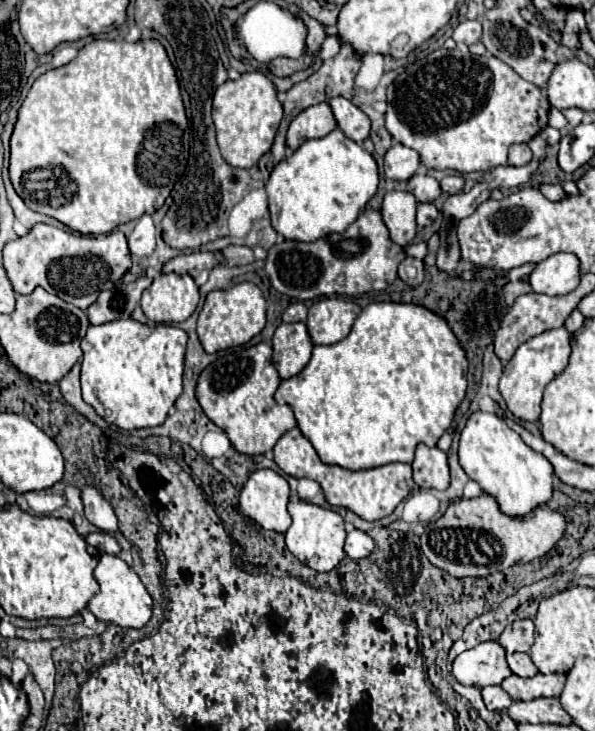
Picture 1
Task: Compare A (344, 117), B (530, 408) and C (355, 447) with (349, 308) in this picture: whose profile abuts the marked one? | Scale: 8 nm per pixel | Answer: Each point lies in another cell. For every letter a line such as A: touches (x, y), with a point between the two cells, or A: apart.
A: apart
B: apart
C: touches (345, 336)

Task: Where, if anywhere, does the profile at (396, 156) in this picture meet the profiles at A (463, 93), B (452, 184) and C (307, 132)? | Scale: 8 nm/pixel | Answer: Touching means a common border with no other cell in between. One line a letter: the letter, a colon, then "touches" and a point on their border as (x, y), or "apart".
A: touches (411, 148)
B: apart
C: apart

